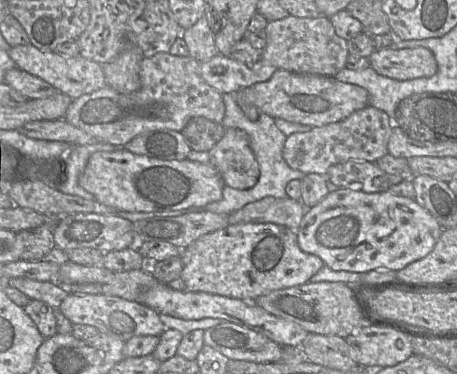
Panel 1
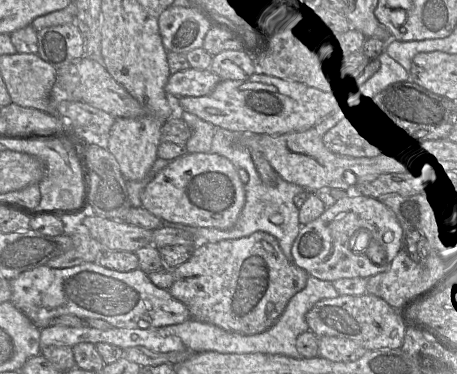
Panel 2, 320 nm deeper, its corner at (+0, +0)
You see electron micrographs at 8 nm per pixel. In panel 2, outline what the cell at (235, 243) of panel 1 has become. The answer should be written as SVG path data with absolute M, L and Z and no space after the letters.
M262 231L237 239L198 242L192 256L172 271L173 283L168 291L187 307L190 319L243 335L258 334L273 326L290 299L305 288L309 276L284 255L274 236Z

